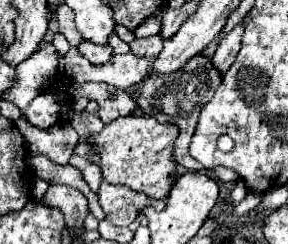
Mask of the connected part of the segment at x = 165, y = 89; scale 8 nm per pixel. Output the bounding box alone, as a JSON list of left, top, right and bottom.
[134,53,222,171]

